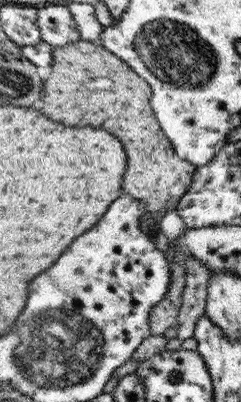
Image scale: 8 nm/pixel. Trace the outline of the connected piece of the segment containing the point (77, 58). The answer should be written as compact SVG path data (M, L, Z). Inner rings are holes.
M83 39L56 48L55 71L47 81L47 105L43 111L65 125L105 127L117 137L123 137L131 157L125 189L131 193L130 196L143 200L146 209L160 217L173 210L186 196L197 167L179 157L163 135L161 123L151 107L153 87L117 55L100 42Z

